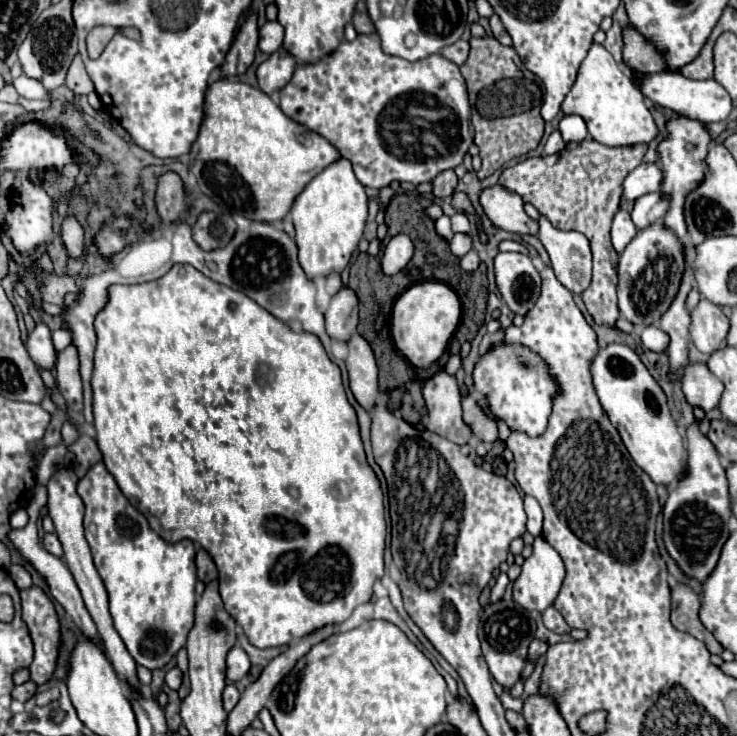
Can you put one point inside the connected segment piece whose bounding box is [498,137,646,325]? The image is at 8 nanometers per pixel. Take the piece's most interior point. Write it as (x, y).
(580, 188)

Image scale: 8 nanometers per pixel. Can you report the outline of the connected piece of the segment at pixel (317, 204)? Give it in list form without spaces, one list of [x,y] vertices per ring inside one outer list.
[[[344,157],[328,165],[320,171],[296,197],[290,215],[296,227],[296,243],[298,243],[298,261],[302,269],[312,279],[326,277],[332,271],[342,271],[352,253],[358,247],[358,241],[364,233],[366,217],[368,217],[368,197],[364,193],[364,185],[356,179],[352,171],[352,163]]]

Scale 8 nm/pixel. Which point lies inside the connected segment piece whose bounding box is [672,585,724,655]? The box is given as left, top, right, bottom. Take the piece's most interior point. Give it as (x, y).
(685, 603)

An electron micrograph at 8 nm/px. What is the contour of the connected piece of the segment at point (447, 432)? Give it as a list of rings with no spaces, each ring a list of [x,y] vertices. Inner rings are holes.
[[[436,371],[422,385],[422,395],[428,409],[428,431],[442,435],[444,439],[464,445],[472,437],[470,427],[462,421],[460,387],[454,375]]]

